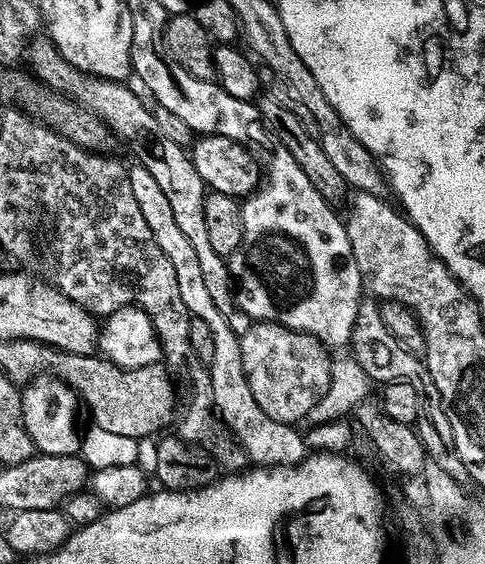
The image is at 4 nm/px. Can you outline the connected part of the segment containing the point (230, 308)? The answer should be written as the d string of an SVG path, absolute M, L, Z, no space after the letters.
M45 33L36 34L27 47L25 54L26 61L29 61L28 68L32 76L42 85L80 103L88 110L94 112L102 122L114 134L115 132L123 137L130 149L136 156L136 162L153 176L161 191L165 194L165 199L172 208L173 219L177 227L184 232L185 239L193 246L197 260L200 263L201 275L204 276L205 287L208 288L209 295L212 296L213 303L225 315L229 327L235 334L242 336L253 324L251 317L245 315L238 309L231 296L231 277L228 275L226 258L216 254L210 246L209 235L206 232L204 199L207 188L204 181L197 174L197 169L193 167L190 154L184 146L174 143L173 139L166 138L158 128L156 119L151 113L151 109L146 106L124 82L111 81L105 77L93 76L85 73L75 65L69 63L57 51L56 45Z

